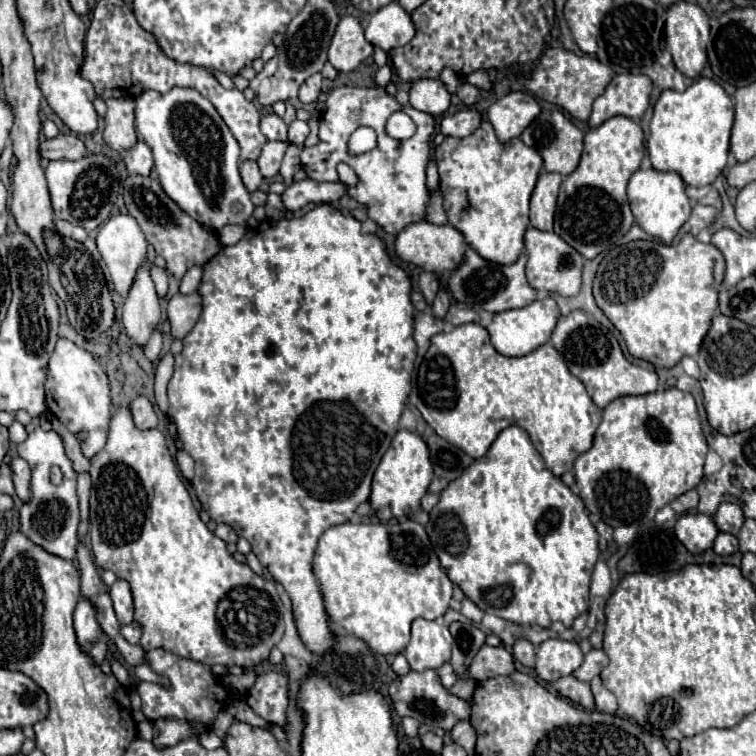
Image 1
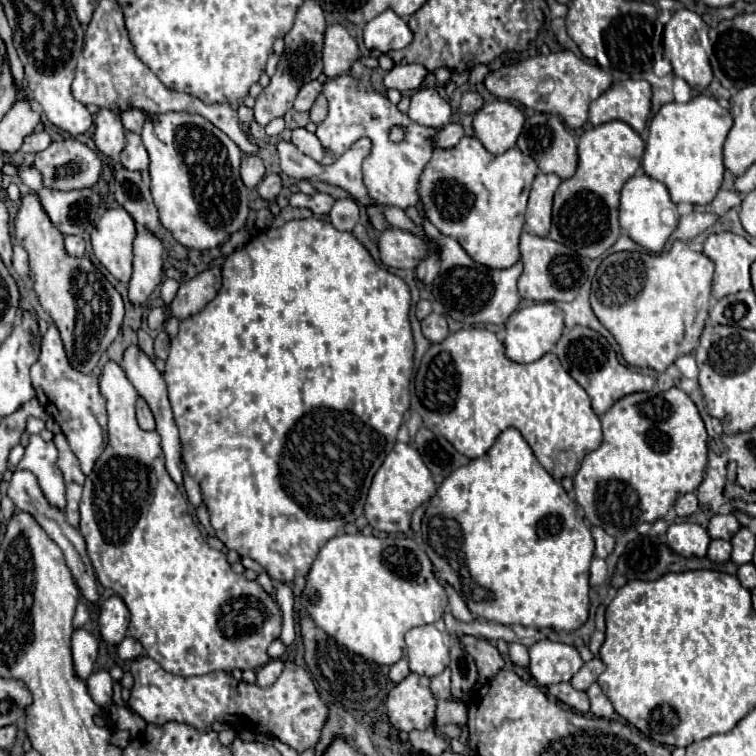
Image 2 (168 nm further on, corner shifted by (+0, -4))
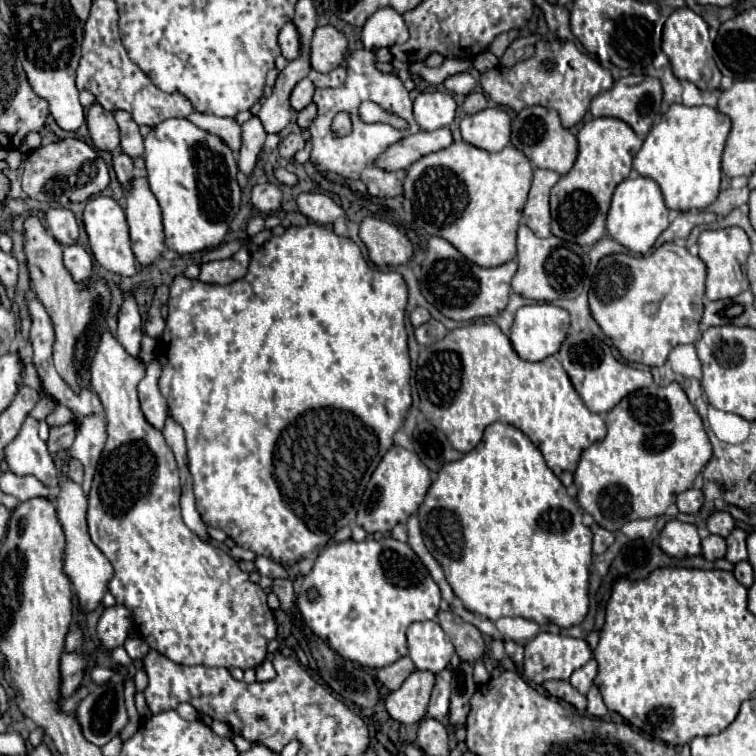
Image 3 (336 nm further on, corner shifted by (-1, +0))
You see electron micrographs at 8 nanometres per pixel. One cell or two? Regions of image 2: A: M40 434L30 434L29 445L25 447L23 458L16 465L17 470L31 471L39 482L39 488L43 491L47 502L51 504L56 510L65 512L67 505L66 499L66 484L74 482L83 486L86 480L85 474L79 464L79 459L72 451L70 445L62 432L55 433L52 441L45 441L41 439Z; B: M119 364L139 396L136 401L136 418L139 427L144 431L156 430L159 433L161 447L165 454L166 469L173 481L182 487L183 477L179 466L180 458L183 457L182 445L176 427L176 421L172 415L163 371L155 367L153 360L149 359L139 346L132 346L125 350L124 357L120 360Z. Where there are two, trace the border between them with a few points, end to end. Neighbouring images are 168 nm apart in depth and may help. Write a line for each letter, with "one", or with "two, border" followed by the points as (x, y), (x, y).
A: two, border (52, 441), (57, 449), (55, 463), (62, 473), (63, 479), (67, 482)
B: two, border (139, 397), (145, 401), (152, 412), (156, 429)

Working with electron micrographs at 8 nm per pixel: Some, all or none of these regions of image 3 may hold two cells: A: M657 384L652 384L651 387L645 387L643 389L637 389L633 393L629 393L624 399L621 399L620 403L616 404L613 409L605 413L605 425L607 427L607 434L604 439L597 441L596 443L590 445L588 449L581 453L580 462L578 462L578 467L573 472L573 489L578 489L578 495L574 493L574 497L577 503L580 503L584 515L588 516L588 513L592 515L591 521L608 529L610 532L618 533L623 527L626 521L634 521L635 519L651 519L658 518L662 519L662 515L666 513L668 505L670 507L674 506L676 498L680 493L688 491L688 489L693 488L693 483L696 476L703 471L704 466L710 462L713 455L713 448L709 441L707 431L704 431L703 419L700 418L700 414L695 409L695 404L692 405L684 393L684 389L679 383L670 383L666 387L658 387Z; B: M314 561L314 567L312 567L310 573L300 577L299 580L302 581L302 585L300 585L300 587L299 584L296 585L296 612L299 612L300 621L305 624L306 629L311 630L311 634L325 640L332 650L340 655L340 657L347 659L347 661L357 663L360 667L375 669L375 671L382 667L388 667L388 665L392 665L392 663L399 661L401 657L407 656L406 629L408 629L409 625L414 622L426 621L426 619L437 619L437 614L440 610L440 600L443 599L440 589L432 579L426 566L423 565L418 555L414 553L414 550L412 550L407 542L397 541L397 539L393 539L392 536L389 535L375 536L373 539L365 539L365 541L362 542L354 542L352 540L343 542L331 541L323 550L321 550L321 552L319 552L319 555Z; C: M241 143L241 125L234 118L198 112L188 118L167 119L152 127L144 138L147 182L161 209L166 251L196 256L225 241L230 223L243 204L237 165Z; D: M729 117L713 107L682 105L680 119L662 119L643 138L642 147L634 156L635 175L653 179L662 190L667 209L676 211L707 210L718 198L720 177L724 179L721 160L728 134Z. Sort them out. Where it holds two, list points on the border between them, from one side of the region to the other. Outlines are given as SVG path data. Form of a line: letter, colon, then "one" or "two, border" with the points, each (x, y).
A: one
B: one
C: two, border (186, 118), (204, 130), (215, 134), (236, 156)
D: one

